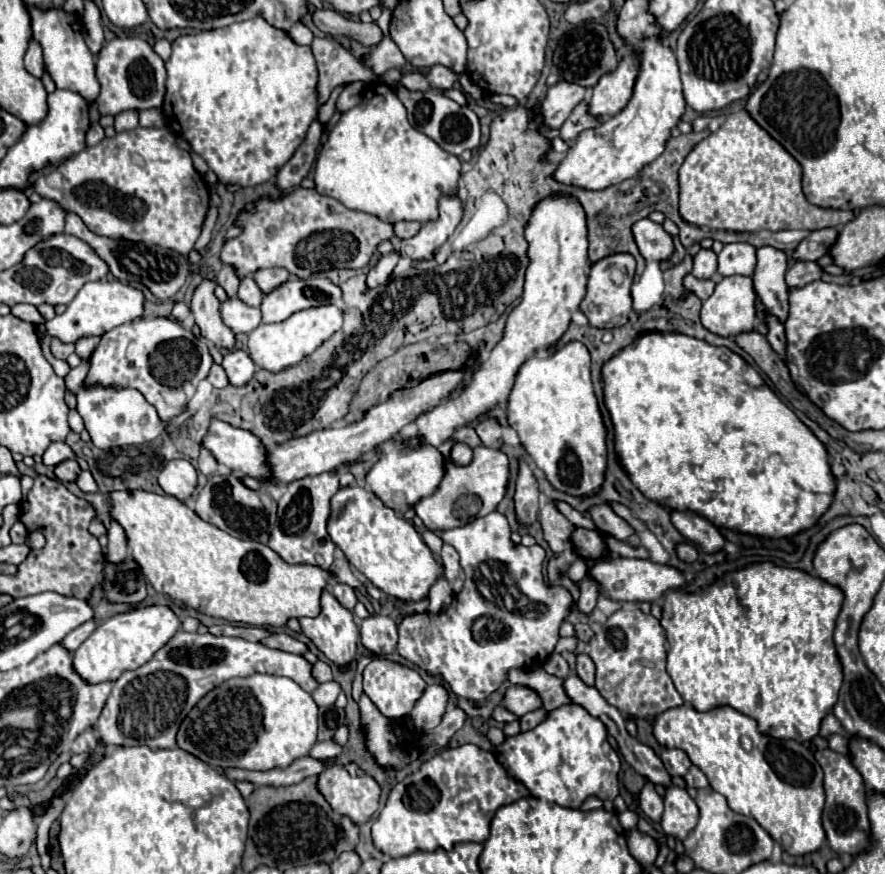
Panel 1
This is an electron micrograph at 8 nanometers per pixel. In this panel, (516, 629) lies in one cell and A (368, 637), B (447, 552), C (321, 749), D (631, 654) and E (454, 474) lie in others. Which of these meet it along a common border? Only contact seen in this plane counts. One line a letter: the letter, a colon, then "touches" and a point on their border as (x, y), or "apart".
A: touches (397, 636)
B: touches (457, 553)
C: apart
D: apart
E: touches (468, 522)

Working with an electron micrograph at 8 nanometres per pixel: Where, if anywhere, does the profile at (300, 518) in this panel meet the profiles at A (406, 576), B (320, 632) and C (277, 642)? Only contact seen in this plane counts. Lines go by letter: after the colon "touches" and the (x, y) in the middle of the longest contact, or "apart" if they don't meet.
A: touches (328, 519)
B: apart
C: apart

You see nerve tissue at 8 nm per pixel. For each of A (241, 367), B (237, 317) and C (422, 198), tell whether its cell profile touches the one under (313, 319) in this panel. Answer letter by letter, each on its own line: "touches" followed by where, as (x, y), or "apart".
A: touches (252, 359)
B: touches (254, 328)
C: apart

